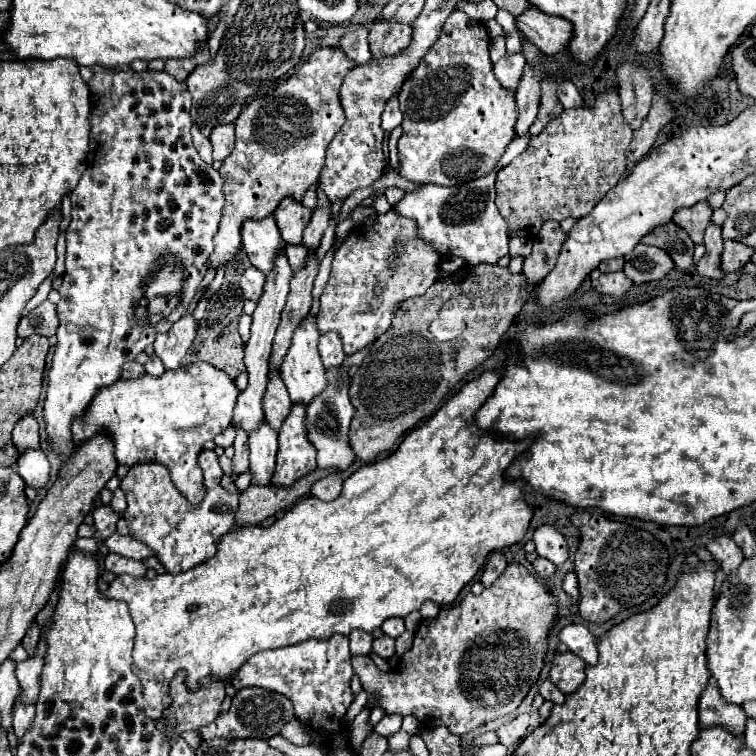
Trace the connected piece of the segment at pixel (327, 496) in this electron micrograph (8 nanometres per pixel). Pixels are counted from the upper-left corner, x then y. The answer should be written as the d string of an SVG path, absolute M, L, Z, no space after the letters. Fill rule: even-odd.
M333 474L315 482L311 494L323 502L331 502L341 494L341 484L343 484L343 474Z

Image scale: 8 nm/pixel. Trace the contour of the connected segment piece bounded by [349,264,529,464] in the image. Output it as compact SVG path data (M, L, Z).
M467 264L453 274L437 278L423 296L405 300L399 306L391 328L371 344L369 354L351 380L349 396L355 406L355 416L349 428L349 446L355 460L363 464L375 462L377 456L391 450L405 432L415 428L423 418L429 418L441 406L441 400L449 394L449 390L467 372L493 354L501 336L507 332L527 298L529 286L523 274L511 274L509 268L499 264Z

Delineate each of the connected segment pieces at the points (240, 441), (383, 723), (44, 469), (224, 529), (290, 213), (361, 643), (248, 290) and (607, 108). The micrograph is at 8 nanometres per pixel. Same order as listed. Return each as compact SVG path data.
M235 428L237 438L235 438L235 456L233 456L233 470L235 474L241 474L249 468L249 448L247 448L247 432L243 428Z
M383 716L377 724L377 734L391 736L401 728L401 716Z
M43 450L25 452L17 460L17 472L27 486L41 490L49 482L49 460L43 454Z
M203 450L199 454L199 466L203 468L207 496L197 506L191 506L187 500L183 500L181 492L173 486L167 468L161 464L137 464L121 480L121 490L127 496L127 510L123 518L129 526L129 536L135 536L135 540L141 540L145 546L149 546L169 574L185 572L195 564L213 558L219 538L235 530L237 496L229 494L221 486L223 470L217 454L213 450Z
M287 196L281 200L279 208L275 210L275 220L281 230L281 236L287 244L301 244L303 230L311 220L311 208L303 206L295 198Z
M353 632L349 636L349 648L351 654L369 654L371 652L371 634L369 632Z
M249 266L249 268L243 272L241 282L239 282L239 286L241 286L241 290L243 290L243 296L245 296L245 298L251 298L251 300L259 300L261 292L263 292L263 282L265 282L263 272L261 272L259 268Z
M607 88L597 94L597 102L591 108L573 108L565 110L559 118L545 126L539 136L533 136L529 146L521 156L497 172L497 208L509 226L509 236L537 238L539 228L547 220L565 220L565 218L583 218L595 204L621 180L627 168L625 150L633 138L631 128L621 116L621 102L615 88Z

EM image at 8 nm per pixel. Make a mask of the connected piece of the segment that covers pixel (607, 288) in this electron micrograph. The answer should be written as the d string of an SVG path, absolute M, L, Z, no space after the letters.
M611 272L611 274L601 274L597 292L601 294L611 294L611 296L623 296L633 282L623 274L623 272Z

